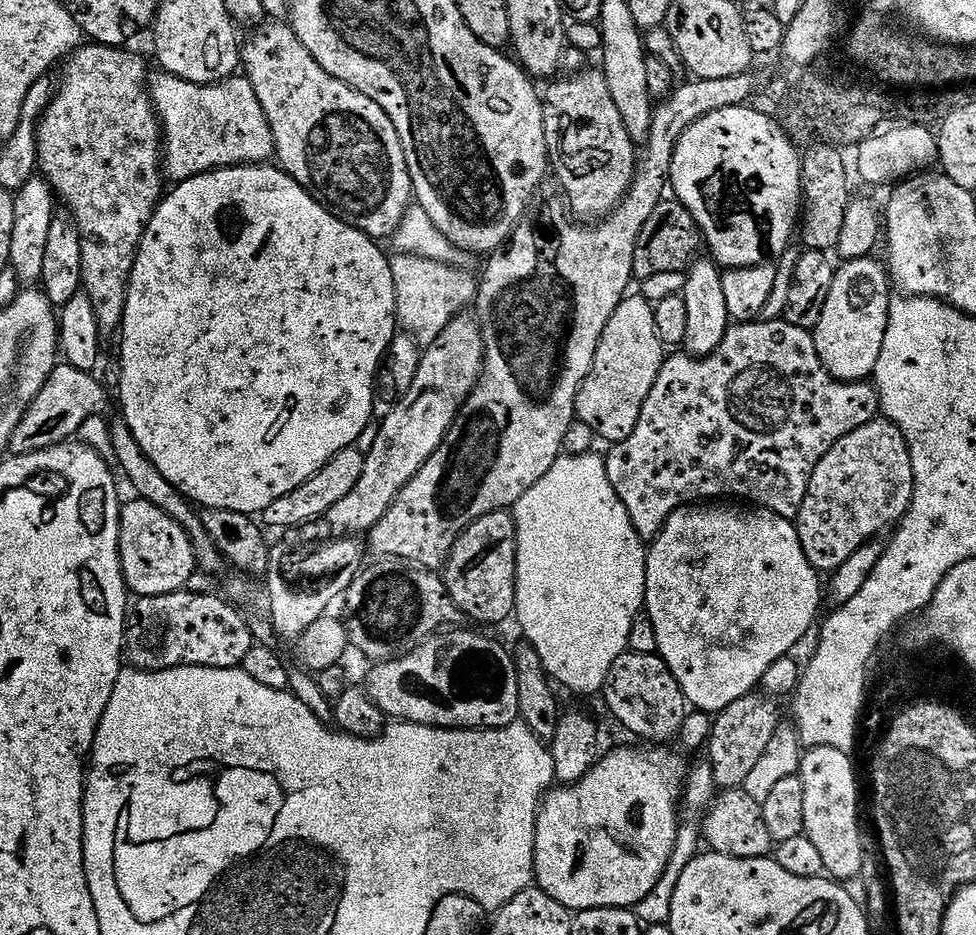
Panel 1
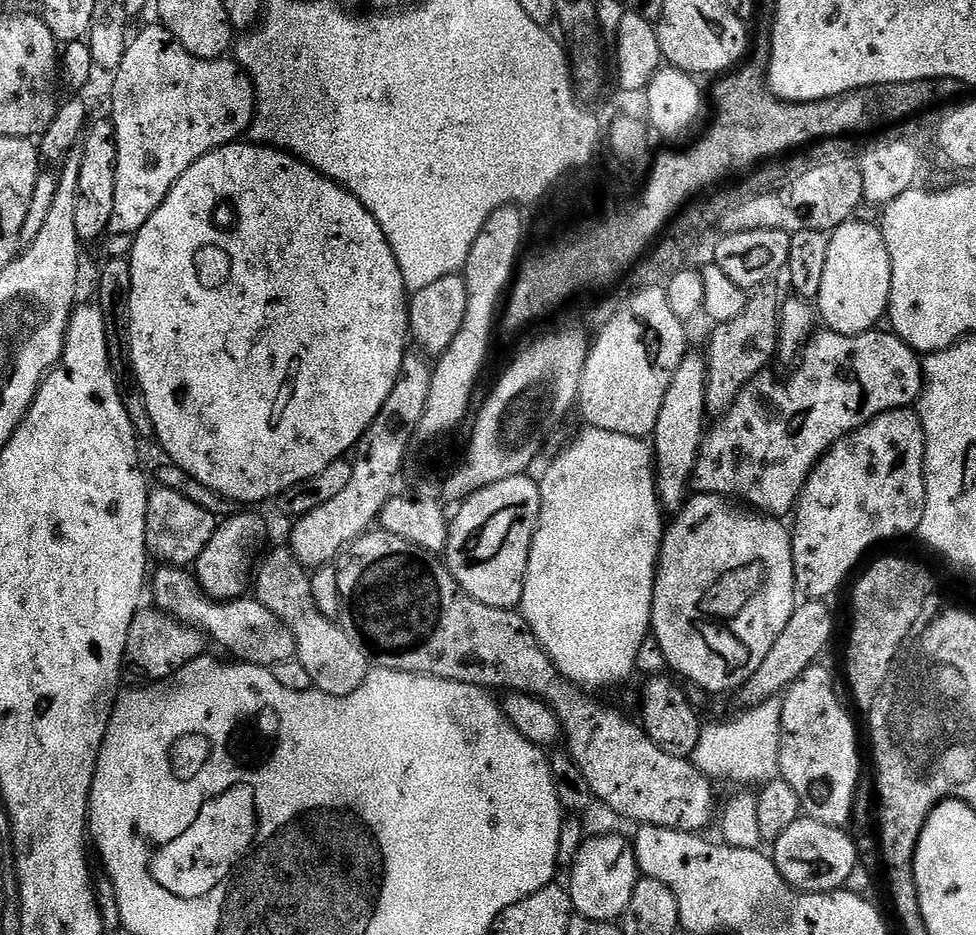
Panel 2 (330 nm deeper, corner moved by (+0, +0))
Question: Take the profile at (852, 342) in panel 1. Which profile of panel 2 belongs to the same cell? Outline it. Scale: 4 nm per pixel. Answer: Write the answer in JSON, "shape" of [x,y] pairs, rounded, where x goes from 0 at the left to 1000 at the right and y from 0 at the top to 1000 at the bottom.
{"shape":[[[874,233],[850,249],[850,267],[846,272],[846,289],[842,292],[842,306],[838,318],[838,338],[841,343],[844,341],[843,350],[864,359],[881,359],[885,355],[894,354],[901,348],[898,345],[907,341],[914,309],[914,281],[906,249],[899,241],[897,244],[893,240],[880,240],[879,236],[880,234]]]}

